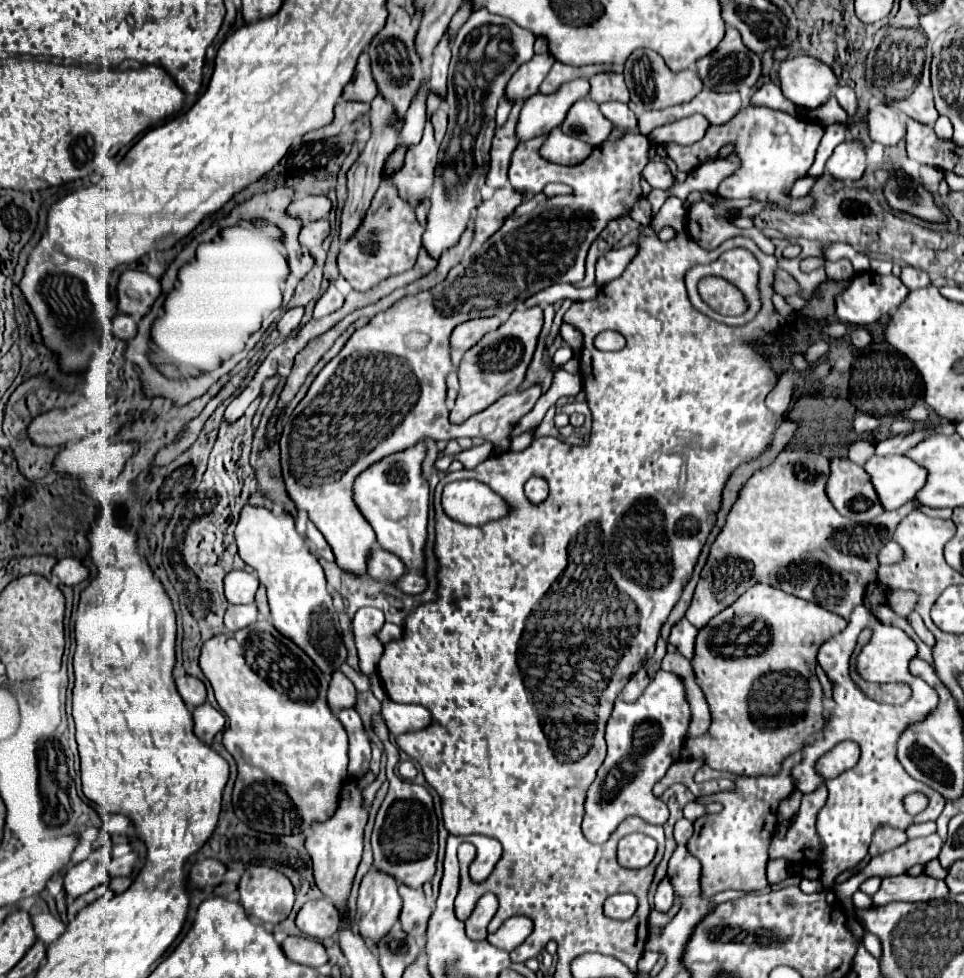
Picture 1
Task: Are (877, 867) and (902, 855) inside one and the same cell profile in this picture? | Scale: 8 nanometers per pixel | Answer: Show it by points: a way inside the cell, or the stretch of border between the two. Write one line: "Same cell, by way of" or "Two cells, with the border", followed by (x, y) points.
Same cell, by way of (883, 866)

